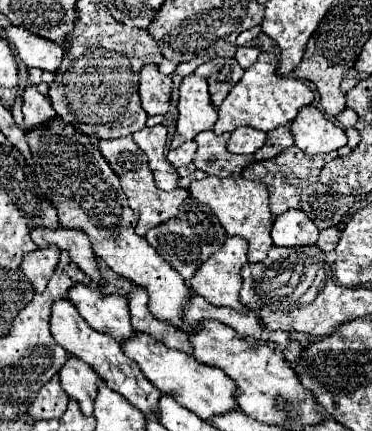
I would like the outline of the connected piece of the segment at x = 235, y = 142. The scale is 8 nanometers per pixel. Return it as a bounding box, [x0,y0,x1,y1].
[227,127,267,153]

